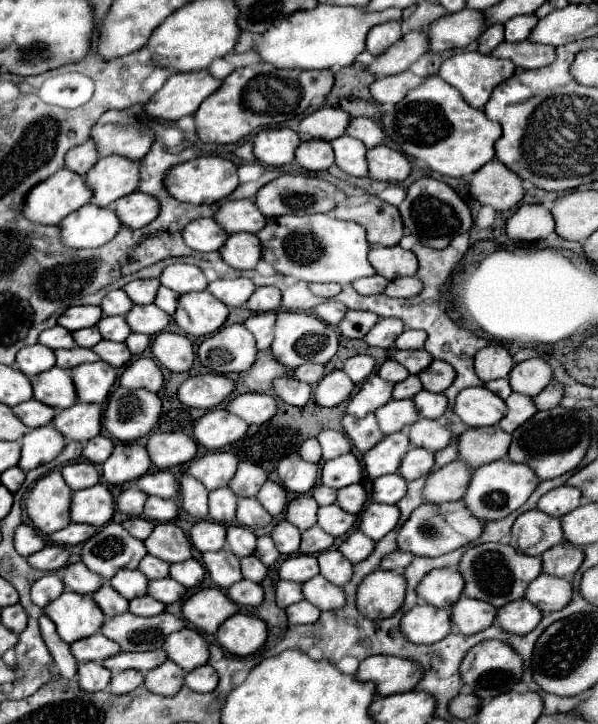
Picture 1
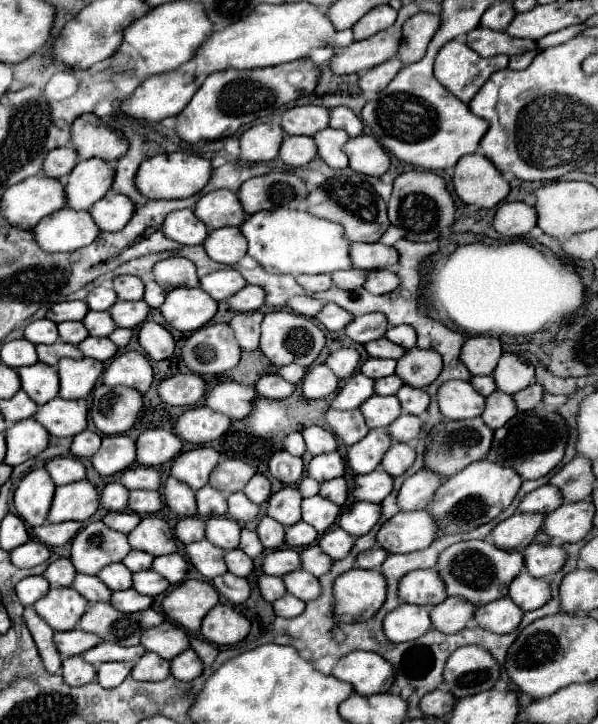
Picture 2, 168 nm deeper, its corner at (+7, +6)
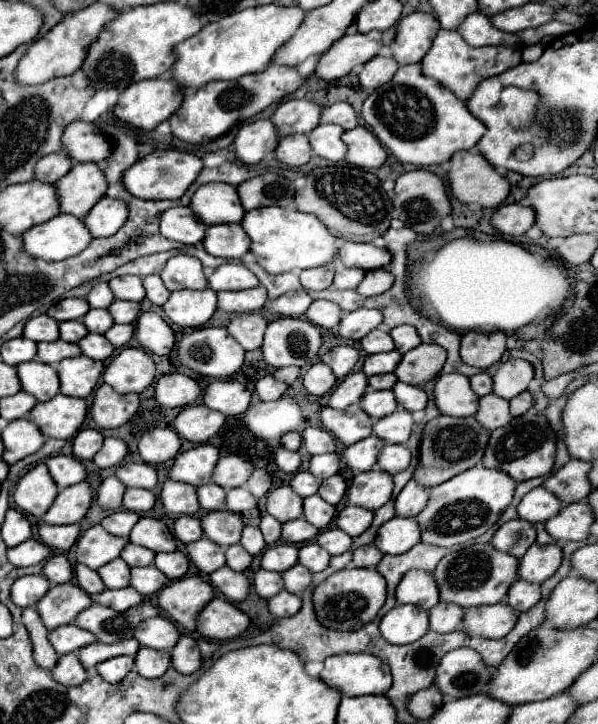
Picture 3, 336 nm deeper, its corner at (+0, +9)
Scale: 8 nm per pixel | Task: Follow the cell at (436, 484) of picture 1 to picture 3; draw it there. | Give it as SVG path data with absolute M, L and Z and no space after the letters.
M409 480L405 488L395 498L395 512L397 516L417 516L417 514L403 514L399 510L423 510L429 500L429 488L419 484L417 480Z

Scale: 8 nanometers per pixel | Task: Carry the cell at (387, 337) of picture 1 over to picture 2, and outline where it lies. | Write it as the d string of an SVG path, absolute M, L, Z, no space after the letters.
M368 313L354 317L350 325L344 327L344 335L356 343L368 343L374 341L376 337L384 337L386 329L388 329L388 321L382 313Z

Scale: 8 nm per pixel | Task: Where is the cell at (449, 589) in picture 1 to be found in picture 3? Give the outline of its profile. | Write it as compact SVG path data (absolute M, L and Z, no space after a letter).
M425 570L407 572L397 586L397 602L431 610L439 602L439 588L433 574Z

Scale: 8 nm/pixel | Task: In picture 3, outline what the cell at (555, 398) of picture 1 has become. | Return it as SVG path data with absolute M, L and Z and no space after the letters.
M527 390L521 392L519 396L511 398L511 414L513 414L513 416L521 416L521 414L525 414L531 406L533 406L533 394L527 392Z

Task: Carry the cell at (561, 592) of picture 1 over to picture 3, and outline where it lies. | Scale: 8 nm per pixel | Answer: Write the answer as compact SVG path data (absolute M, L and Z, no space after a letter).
M519 578L511 590L507 592L507 598L505 602L515 608L515 612L525 612L529 608L535 606L535 602L541 600L541 584L533 584L533 582L527 582L523 578Z

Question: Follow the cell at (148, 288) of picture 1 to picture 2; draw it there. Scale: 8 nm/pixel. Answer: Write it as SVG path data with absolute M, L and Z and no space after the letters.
M120 275L112 281L112 289L122 301L136 301L144 295L144 283L132 275Z

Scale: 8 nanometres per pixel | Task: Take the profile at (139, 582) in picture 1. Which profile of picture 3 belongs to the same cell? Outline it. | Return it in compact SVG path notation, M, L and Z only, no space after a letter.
M121 558L111 560L109 564L101 566L97 572L107 588L125 588L131 582L131 568Z

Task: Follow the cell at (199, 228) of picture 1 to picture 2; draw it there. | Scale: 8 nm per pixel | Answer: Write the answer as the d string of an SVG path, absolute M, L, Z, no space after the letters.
M192 209L172 211L162 225L162 233L180 245L200 245L208 237L208 227L192 213Z

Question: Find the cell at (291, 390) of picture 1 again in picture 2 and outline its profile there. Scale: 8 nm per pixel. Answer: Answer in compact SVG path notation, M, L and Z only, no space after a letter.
M264 375L256 383L256 393L266 399L286 399L294 391L294 385L278 375Z

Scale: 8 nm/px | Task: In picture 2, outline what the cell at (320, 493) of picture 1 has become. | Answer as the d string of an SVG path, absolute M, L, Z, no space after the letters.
M304 477L300 483L298 483L298 491L302 497L312 497L312 495L318 495L320 491L320 483L314 481L312 477Z

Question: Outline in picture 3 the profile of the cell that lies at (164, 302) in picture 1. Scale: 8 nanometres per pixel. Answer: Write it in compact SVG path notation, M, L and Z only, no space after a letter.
M159 276L143 278L143 286L147 290L147 298L157 306L163 306L171 296L171 292L165 288L165 284L163 284L163 280Z

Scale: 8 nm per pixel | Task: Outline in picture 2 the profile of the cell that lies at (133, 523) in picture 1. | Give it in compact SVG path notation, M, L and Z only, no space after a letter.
M122 511L122 513L108 513L104 519L104 525L108 525L114 531L120 533L130 533L138 523L140 523L140 515L130 513L130 511Z

